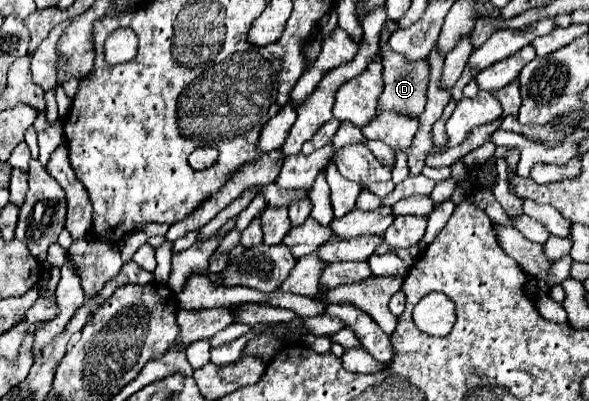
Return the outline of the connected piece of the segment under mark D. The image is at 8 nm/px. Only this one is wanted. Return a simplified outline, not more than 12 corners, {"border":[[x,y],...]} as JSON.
{"border":[[381,35],[379,113],[419,117],[431,67],[389,49]]}

